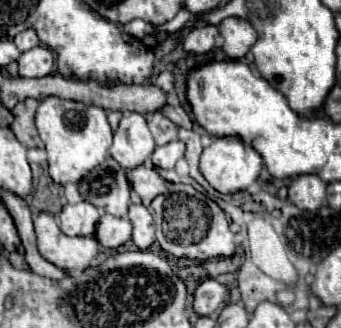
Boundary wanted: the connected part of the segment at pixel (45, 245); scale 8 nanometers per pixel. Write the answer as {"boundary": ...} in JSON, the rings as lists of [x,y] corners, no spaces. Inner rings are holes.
{"boundary":[[[41,212],[33,216],[35,232],[37,232],[37,248],[45,260],[55,264],[65,272],[83,272],[89,262],[97,256],[97,240],[95,238],[71,238],[65,236],[55,216],[49,212]]]}

